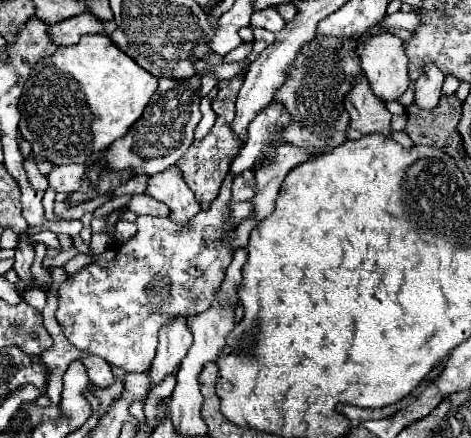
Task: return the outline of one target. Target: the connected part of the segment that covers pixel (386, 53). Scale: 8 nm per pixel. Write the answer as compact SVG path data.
M389 33L375 35L363 45L361 69L369 77L373 93L383 103L399 99L411 83L407 77L403 41Z

